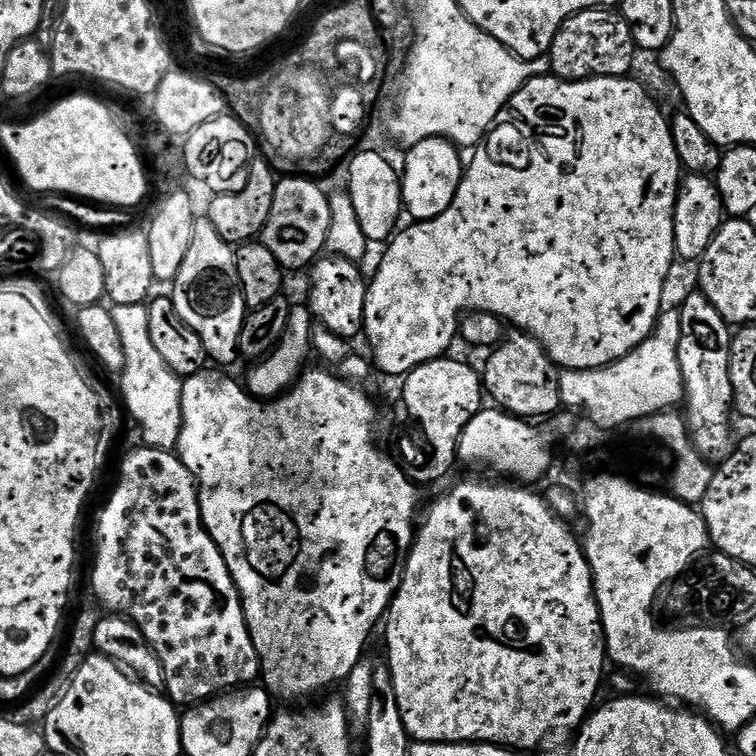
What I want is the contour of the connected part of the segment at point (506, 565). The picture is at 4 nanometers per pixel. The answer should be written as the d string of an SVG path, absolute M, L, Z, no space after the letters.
M496 482L500 484L460 484L457 488L452 488L441 500L436 500L432 504L432 509L428 512L428 517L423 517L422 523L417 527L416 534L412 542L412 549L408 552L408 561L404 567L404 577L400 583L400 588L396 592L396 597L386 613L386 623L384 628L384 640L388 643L388 661L386 667L394 682L394 694L398 698L398 710L402 714L402 722L406 726L409 737L413 741L422 744L495 744L497 748L510 748L517 753L520 752L552 752L555 748L560 748L564 743L575 737L579 727L588 719L597 703L596 695L600 692L606 680L606 649L604 646L603 631L598 630L598 609L596 606L596 594L592 590L590 583L590 573L588 570L588 557L584 555L581 541L576 540L576 536L567 528L565 521L552 511L552 505L548 503L543 495L535 496L533 489L528 486L515 486L511 488L511 483Z

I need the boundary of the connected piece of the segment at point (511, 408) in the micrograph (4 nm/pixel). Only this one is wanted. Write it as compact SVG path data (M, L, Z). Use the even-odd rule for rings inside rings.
M509 331L487 356L488 361L482 367L482 383L495 407L521 418L537 418L561 411L561 369L548 357L544 347L527 332Z

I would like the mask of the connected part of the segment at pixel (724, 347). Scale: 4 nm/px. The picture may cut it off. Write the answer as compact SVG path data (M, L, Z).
M698 290L685 298L680 308L680 345L678 362L684 375L684 404L688 435L698 454L709 462L727 460L734 447L732 428L728 425L728 415L733 415L732 387L730 386L730 346L734 335L733 329L714 310L714 306Z

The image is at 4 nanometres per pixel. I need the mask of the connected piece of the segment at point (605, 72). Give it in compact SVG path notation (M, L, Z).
M588 8L585 12L569 16L568 21L558 30L547 55L551 75L559 80L593 80L607 76L628 76L636 56L638 57L638 49L630 34L626 18L620 15L619 11L610 8Z

